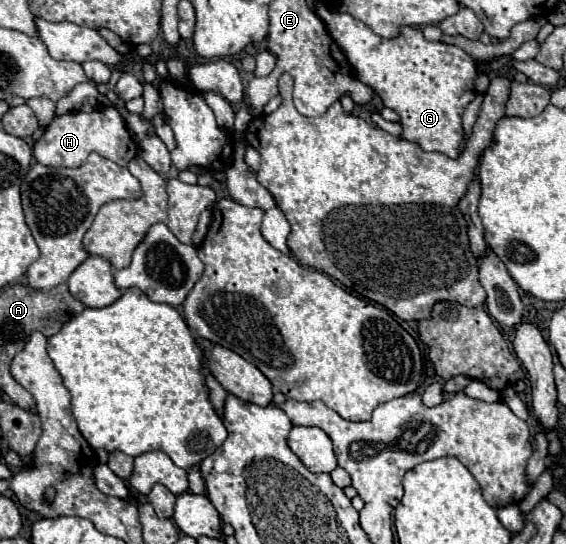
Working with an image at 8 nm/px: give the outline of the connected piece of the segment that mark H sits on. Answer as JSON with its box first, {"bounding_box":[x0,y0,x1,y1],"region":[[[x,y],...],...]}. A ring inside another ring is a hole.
{"bounding_box":[33,107,137,167],"region":[[[109,107],[95,109],[91,113],[79,111],[55,117],[43,137],[33,145],[33,157],[37,159],[37,163],[47,167],[79,167],[93,151],[115,161],[117,165],[127,165],[137,155],[137,143],[125,129],[125,123],[117,109]]]}

